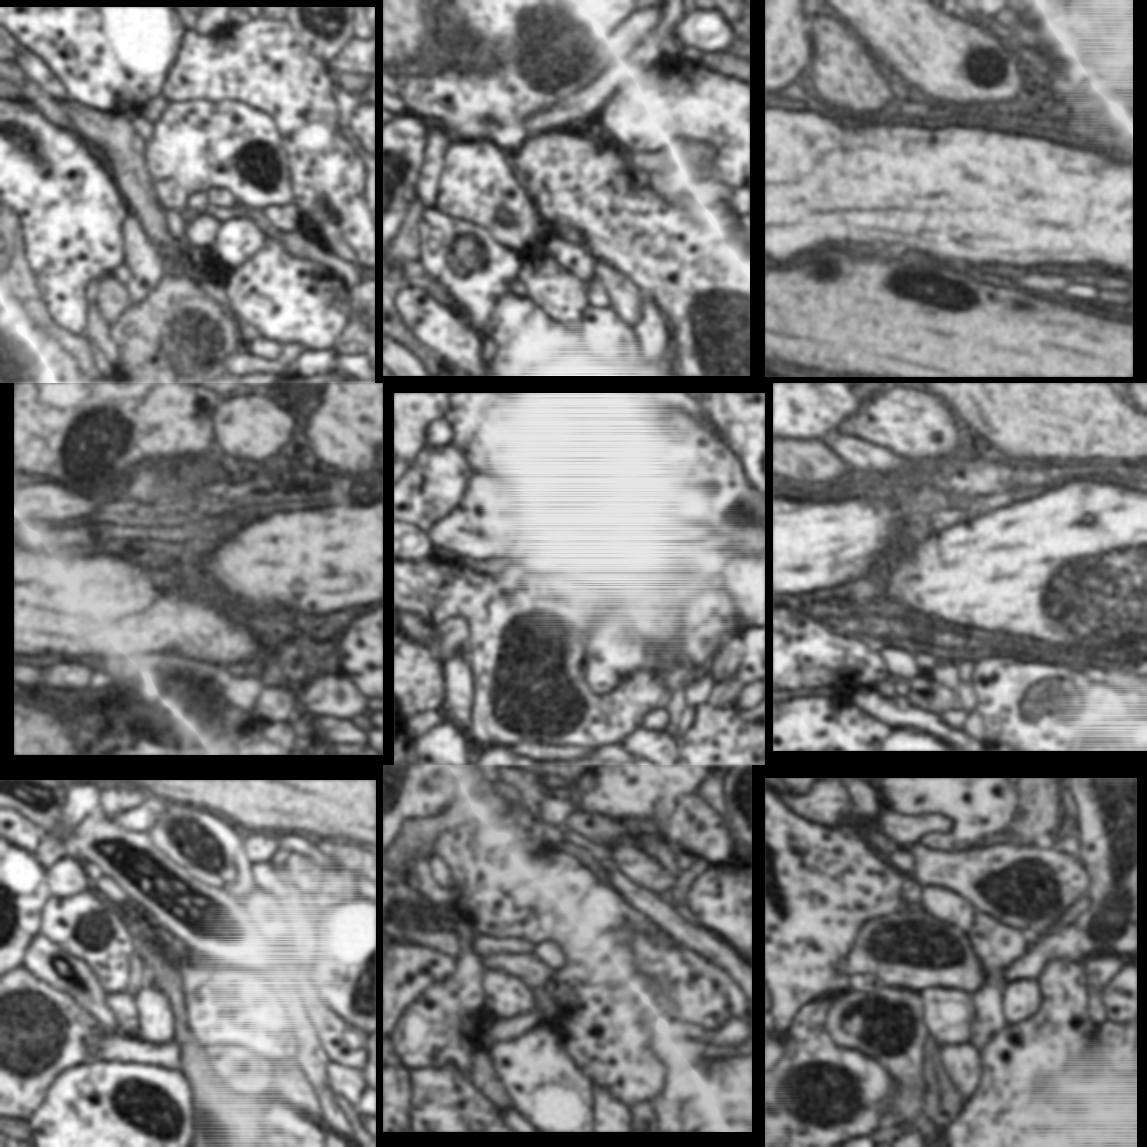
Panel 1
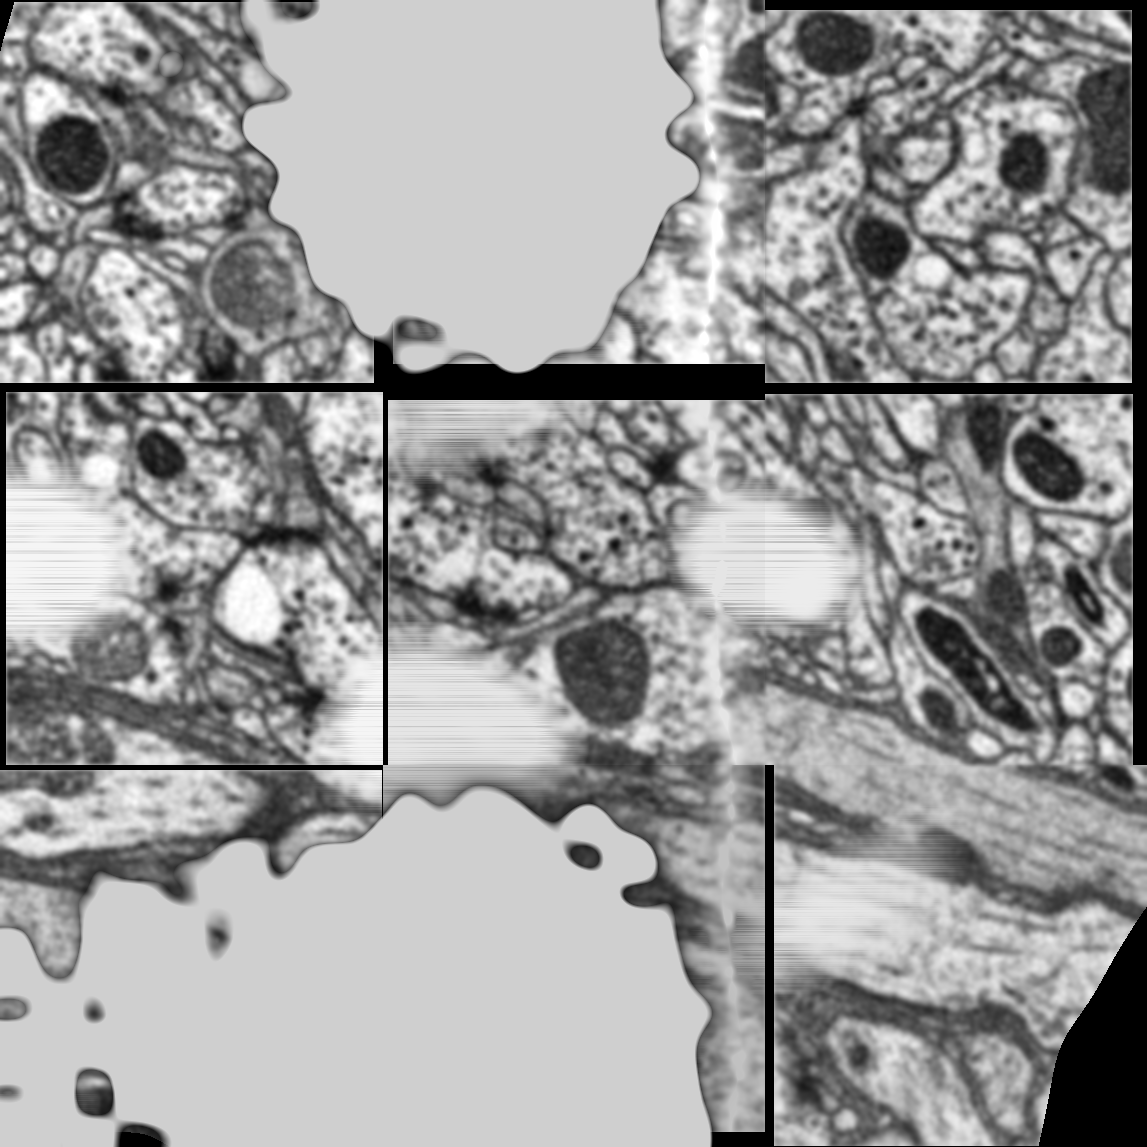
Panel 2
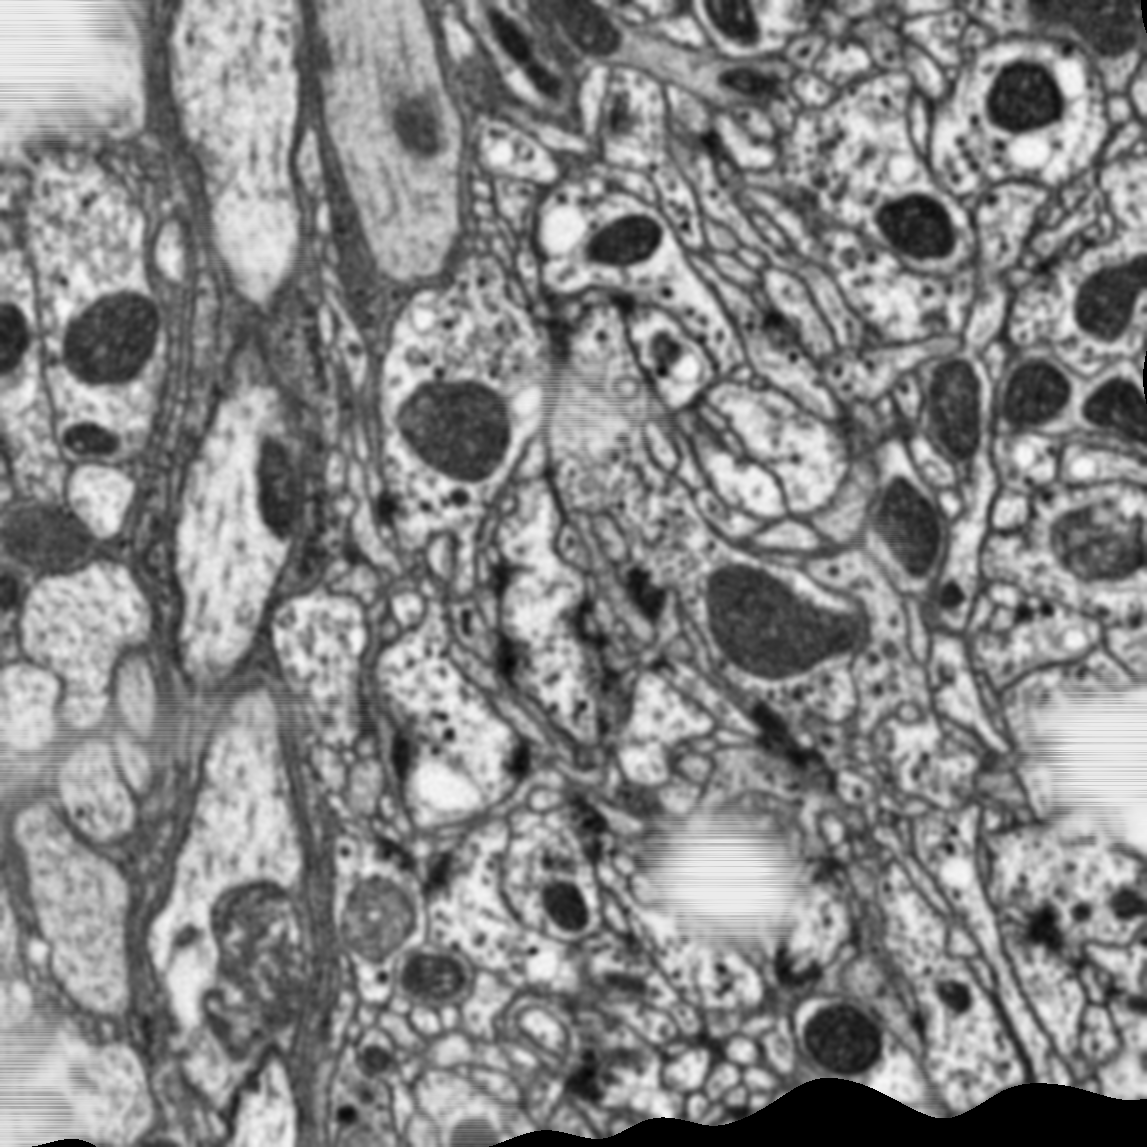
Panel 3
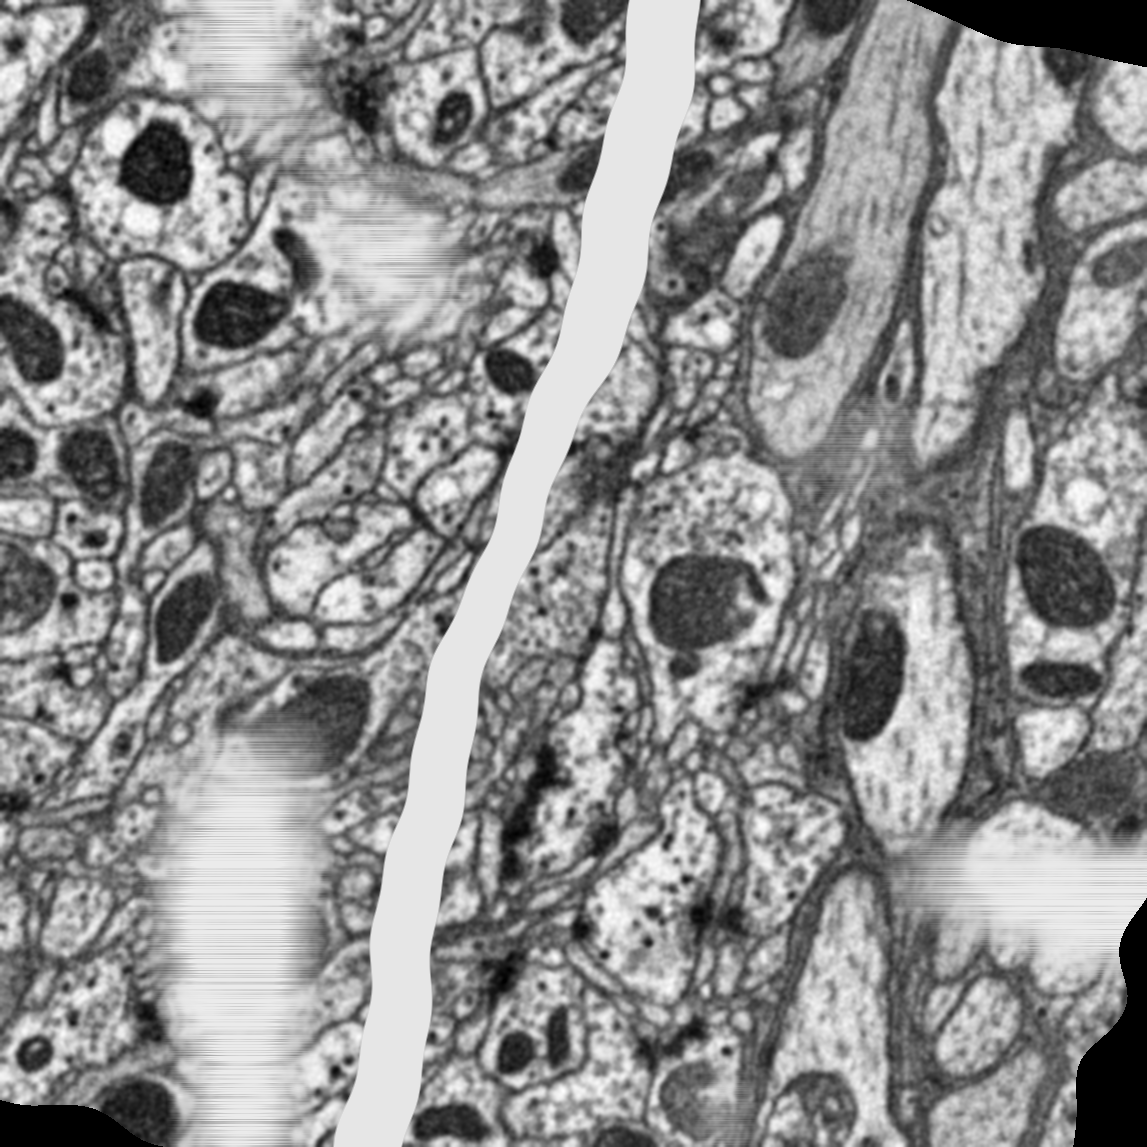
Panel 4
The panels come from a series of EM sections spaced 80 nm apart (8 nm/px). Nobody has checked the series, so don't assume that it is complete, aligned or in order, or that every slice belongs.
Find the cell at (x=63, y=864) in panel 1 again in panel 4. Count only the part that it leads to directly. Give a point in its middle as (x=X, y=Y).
(x=725, y=113)

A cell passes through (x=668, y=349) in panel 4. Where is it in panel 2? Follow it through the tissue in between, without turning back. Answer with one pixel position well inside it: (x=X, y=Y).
(x=829, y=650)

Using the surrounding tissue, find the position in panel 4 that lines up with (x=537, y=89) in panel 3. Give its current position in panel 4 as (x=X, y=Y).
(x=689, y=257)

